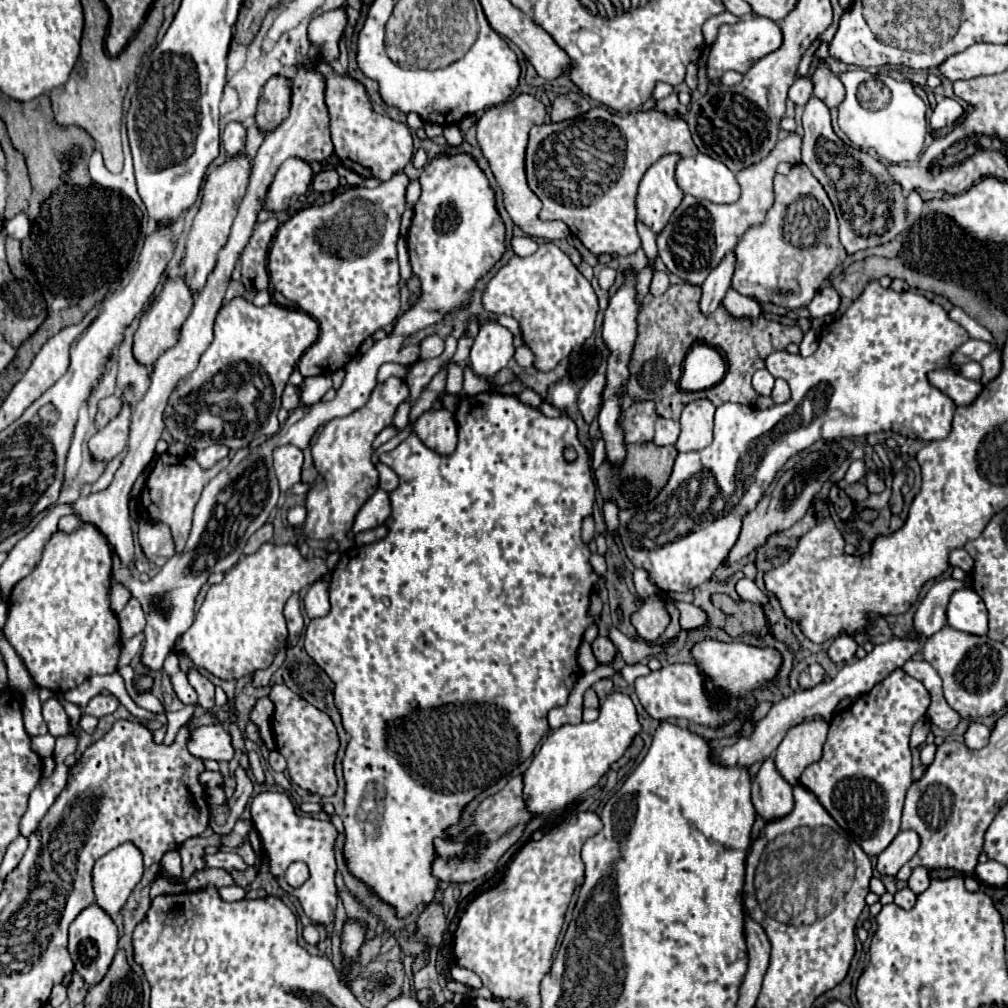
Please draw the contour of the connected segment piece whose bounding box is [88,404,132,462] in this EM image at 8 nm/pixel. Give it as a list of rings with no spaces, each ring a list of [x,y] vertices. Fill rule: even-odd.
[[[128,404],[122,406],[120,414],[102,430],[98,430],[90,440],[88,448],[94,460],[110,462],[114,456],[118,456],[126,444],[128,444],[128,426],[130,426],[130,412],[132,408]]]

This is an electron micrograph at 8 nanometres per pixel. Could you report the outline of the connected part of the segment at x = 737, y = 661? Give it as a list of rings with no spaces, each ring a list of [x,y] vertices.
[[[704,640],[692,648],[692,656],[696,664],[704,670],[708,678],[708,690],[714,694],[714,688],[722,688],[724,692],[730,692],[734,696],[740,696],[744,692],[752,692],[754,688],[766,684],[774,678],[774,674],[780,668],[780,654],[772,648],[754,648],[748,644],[724,644],[716,640]]]

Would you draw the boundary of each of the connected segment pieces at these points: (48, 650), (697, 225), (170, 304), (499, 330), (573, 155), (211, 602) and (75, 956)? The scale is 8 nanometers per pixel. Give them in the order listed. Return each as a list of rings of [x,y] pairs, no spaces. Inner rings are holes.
[[[84,524],[78,532],[56,532],[44,546],[42,560],[22,578],[8,598],[6,640],[24,660],[30,676],[40,688],[66,692],[94,674],[112,674],[122,648],[120,624],[110,608],[110,570],[112,558],[104,536],[96,526]]]
[[[790,134],[786,140],[780,140],[776,148],[760,162],[737,173],[737,182],[742,189],[740,200],[728,206],[710,204],[694,196],[684,196],[682,204],[676,208],[664,230],[658,234],[658,252],[668,272],[676,274],[680,280],[702,286],[710,270],[714,270],[728,252],[732,252],[738,240],[752,226],[764,224],[764,214],[772,206],[772,178],[776,174],[778,162],[800,162],[800,144],[798,134]]]
[[[168,280],[160,292],[160,296],[156,296],[152,300],[152,304],[148,306],[148,310],[142,314],[140,318],[140,326],[134,334],[134,358],[140,366],[146,366],[146,368],[152,368],[152,364],[168,350],[176,344],[178,336],[180,336],[180,328],[184,324],[184,320],[188,318],[190,310],[192,310],[192,304],[194,304],[194,298],[192,298],[192,292],[190,288],[184,284],[184,280]]]
[[[482,322],[470,350],[470,366],[478,376],[492,376],[514,356],[514,336],[502,324]]]
[[[592,108],[590,112],[558,124],[542,124],[530,130],[526,148],[526,178],[530,190],[542,200],[540,220],[562,220],[570,232],[592,252],[628,256],[640,248],[636,234],[636,194],[644,172],[664,154],[678,152],[680,156],[696,156],[688,124],[682,118],[670,118],[660,110],[612,114],[606,108]]]
[[[262,544],[258,552],[242,556],[238,564],[224,574],[220,584],[210,586],[196,612],[194,624],[178,638],[174,652],[188,656],[194,666],[222,680],[238,680],[268,668],[288,640],[288,628],[282,614],[286,600],[306,584],[320,580],[326,572],[328,566],[322,558],[304,560],[292,544]]]
[[[96,904],[84,908],[78,918],[70,924],[70,938],[68,938],[68,950],[74,962],[76,972],[82,976],[82,980],[88,986],[96,986],[108,972],[112,958],[116,954],[116,944],[118,944],[118,930],[112,918],[96,908]]]

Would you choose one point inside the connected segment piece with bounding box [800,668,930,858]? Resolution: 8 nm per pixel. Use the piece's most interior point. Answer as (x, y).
(866, 768)

